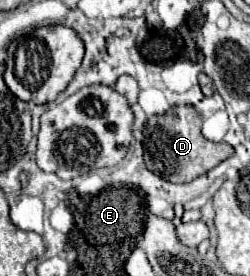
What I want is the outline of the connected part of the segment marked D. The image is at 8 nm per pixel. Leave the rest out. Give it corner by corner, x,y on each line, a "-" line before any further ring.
179,105
163,115
147,119
143,135
145,135
143,149
147,169
171,183
193,181
195,177
211,171
215,165
233,155
231,145
213,143
201,135
201,115
191,105

